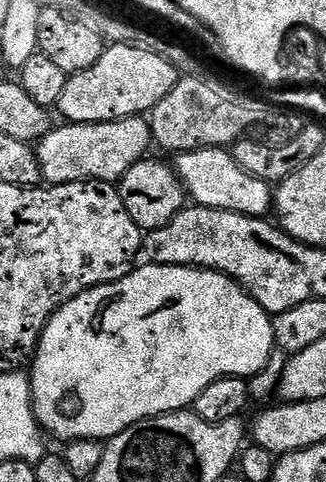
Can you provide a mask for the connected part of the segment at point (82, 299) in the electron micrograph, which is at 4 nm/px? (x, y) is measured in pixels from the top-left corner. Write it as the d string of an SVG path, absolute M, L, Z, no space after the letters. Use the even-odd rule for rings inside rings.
M143 263L135 267L127 276L111 284L101 284L81 292L72 298L63 308L59 308L42 332L38 347L32 357L29 369L30 396L34 399L34 416L37 418L43 433L55 436L61 442L72 440L96 440L108 442L119 436L134 424L142 420L151 420L153 416L163 416L169 412L180 412L189 409L194 399L212 382L225 376L249 378L255 376L266 365L270 357L275 355L274 321L271 313L265 312L257 302L247 294L230 276L222 272L209 272L207 268L185 268L184 266L160 266Z

